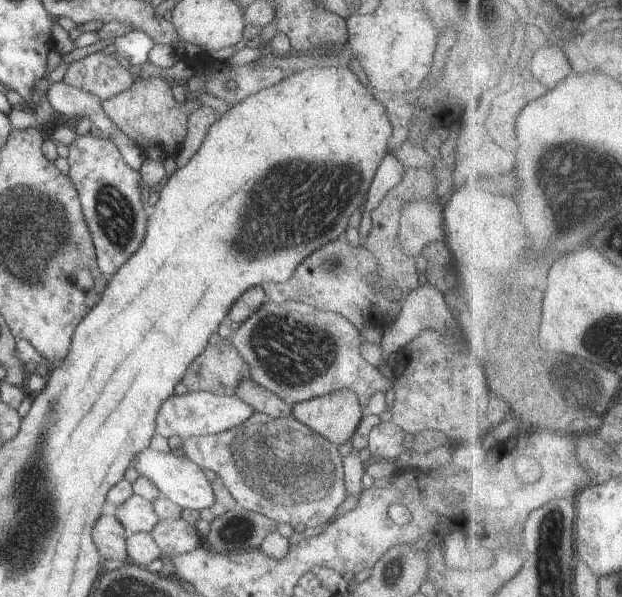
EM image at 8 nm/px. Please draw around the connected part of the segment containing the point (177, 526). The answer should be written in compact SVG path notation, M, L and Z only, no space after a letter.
M166 520L156 524L150 532L161 552L168 557L194 551L204 545L203 537L186 520Z

